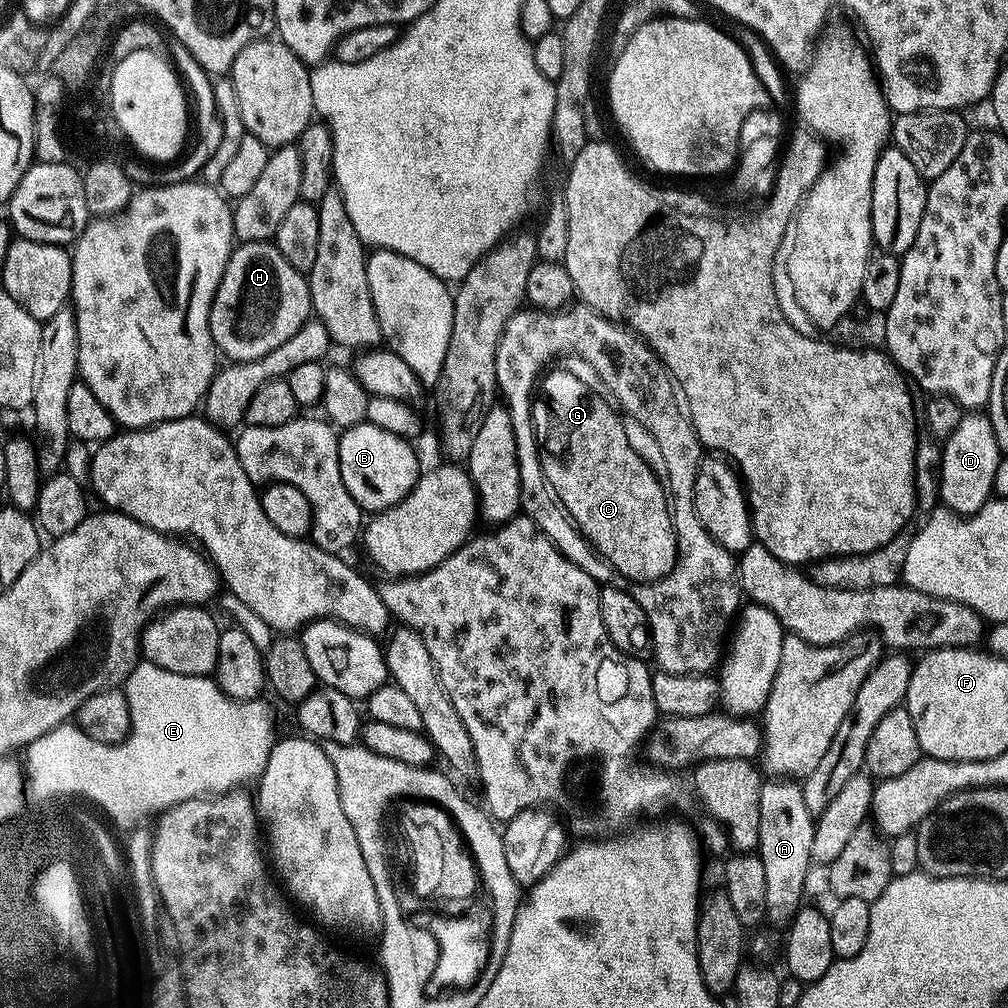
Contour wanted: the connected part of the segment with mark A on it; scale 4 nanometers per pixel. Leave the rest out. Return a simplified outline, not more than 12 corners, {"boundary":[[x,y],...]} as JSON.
{"boundary":[[761,783],[758,855],[767,923],[802,907],[814,818],[803,787]]}

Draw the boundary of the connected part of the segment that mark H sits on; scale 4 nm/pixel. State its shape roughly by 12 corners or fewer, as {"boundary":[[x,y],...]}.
{"boundary":[[275,243],[233,247],[208,325],[229,361],[262,358],[312,315]]}

